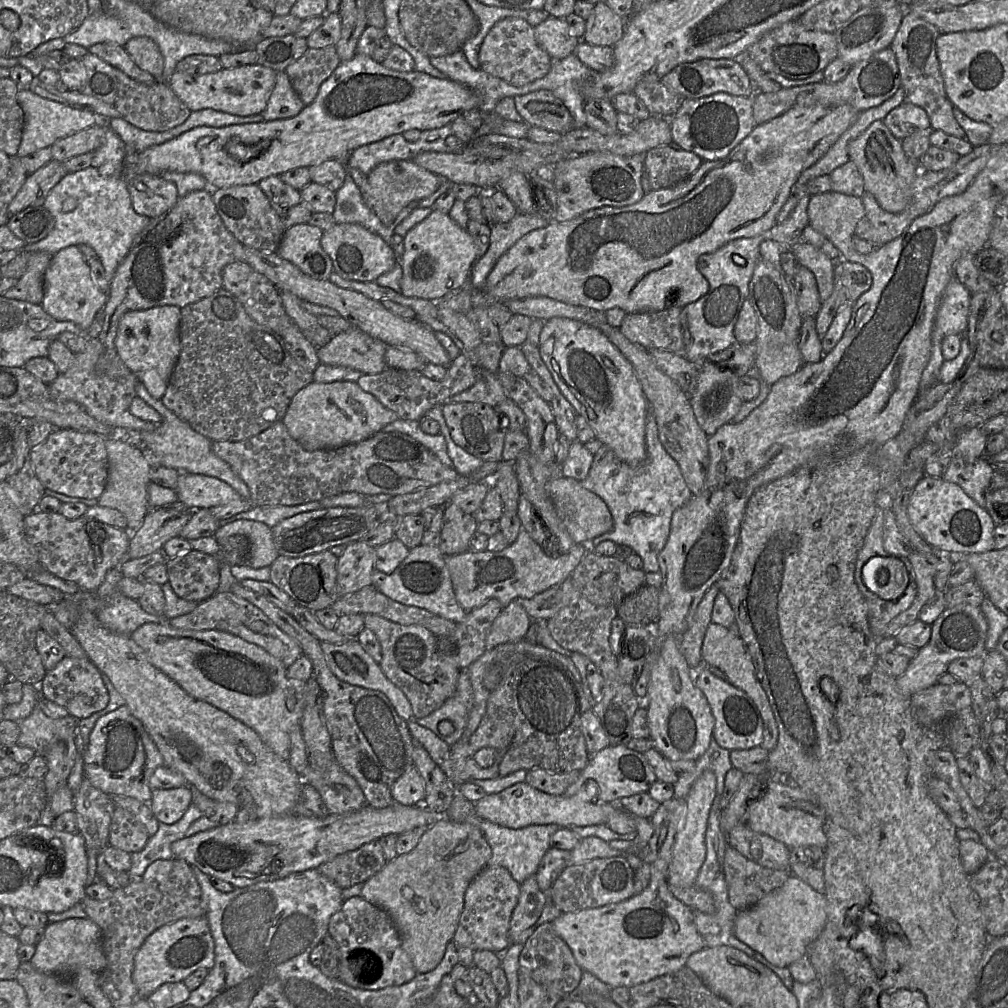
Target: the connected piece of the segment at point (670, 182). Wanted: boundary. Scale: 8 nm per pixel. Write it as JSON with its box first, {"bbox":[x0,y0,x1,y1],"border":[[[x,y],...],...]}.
{"bbox":[644,146,702,190],"border":[[[657,146],[645,153],[644,167],[652,190],[668,188],[691,176],[702,164],[697,154]]]}

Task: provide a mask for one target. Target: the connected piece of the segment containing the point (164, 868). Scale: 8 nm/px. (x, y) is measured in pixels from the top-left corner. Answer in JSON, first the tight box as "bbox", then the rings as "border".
{"bbox":[141,859,202,897],"border":[[[182,859],[154,861],[146,868],[141,881],[173,896],[202,897],[192,867]]]}

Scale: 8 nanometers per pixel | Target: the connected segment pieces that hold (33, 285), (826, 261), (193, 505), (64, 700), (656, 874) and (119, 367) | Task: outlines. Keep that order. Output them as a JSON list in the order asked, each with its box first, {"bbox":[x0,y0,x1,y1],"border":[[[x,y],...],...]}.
[{"bbox":[3,252,52,304],"border":[[[29,252],[27,268],[17,284],[3,297],[41,304],[44,297],[44,275],[52,259],[48,252]]]},{"bbox":[790,240,835,303],"border":[[[803,240],[790,248],[797,263],[814,274],[821,303],[827,300],[834,288],[835,261]]]},{"bbox":[175,473,241,510],"border":[[[180,473],[175,490],[178,501],[190,510],[208,509],[241,499],[226,482],[202,474]]]},{"bbox":[40,656,109,719],"border":[[[65,656],[52,670],[45,674],[40,683],[40,697],[67,709],[70,715],[84,719],[104,709],[109,702],[109,693],[103,682],[102,673],[87,658]]]},{"bbox":[553,797,706,988],"border":[[[673,797],[661,803],[650,817],[653,834],[647,847],[638,850],[643,851],[643,860],[651,865],[651,878],[645,890],[619,903],[562,913],[553,922],[555,931],[569,946],[579,967],[595,975],[610,988],[635,986],[676,972],[686,966],[690,955],[706,948],[695,925],[694,911],[673,896],[667,880],[672,848],[686,812],[686,799]]]},{"bbox":[50,338,156,431],"border":[[[90,338],[86,349],[75,355],[72,366],[50,384],[50,394],[60,401],[74,401],[82,405],[96,420],[115,429],[150,431],[156,423],[144,421],[130,412],[132,400],[137,397],[138,377],[123,363],[116,348],[105,350],[97,338]]]}]

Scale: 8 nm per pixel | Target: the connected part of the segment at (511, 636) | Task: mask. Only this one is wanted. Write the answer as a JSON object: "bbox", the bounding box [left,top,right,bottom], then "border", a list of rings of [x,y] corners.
{"bbox":[486,601,533,650],"border":[[[517,601],[503,607],[489,630],[486,650],[491,650],[500,644],[513,643],[523,639],[532,621],[533,619],[525,608]]]}

